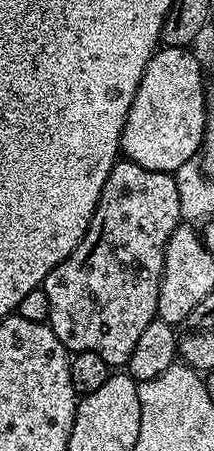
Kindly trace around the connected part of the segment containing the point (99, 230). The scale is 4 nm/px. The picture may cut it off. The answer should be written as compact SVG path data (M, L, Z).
M129 160L115 162L112 172L108 172L104 192L100 192L88 232L84 232L84 240L80 240L74 251L60 264L56 264L52 272L48 272L40 287L48 296L48 324L66 345L67 351L96 352L96 356L104 356L110 367L125 367L144 328L148 328L158 313L164 256L172 232L182 221L180 192L174 174L152 172Z

